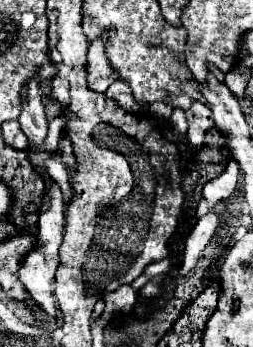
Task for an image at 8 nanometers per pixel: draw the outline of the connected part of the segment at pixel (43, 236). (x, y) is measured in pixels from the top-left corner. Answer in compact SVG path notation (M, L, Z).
M35 166L35 170L41 174L41 178L49 184L49 208L45 212L39 214L39 242L35 246L35 250L29 252L29 256L25 258L25 264L19 270L19 278L25 284L27 292L33 296L33 300L47 312L47 314L55 314L57 312L57 304L55 304L55 296L53 296L53 280L55 280L55 270L59 266L59 246L63 240L63 214L65 214L65 204L63 204L63 196L61 196L61 188L45 178L45 174L41 172L39 166Z

